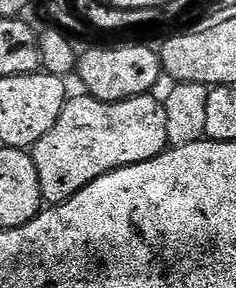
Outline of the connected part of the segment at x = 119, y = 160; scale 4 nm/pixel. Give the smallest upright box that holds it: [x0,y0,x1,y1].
[31,93,169,205]

